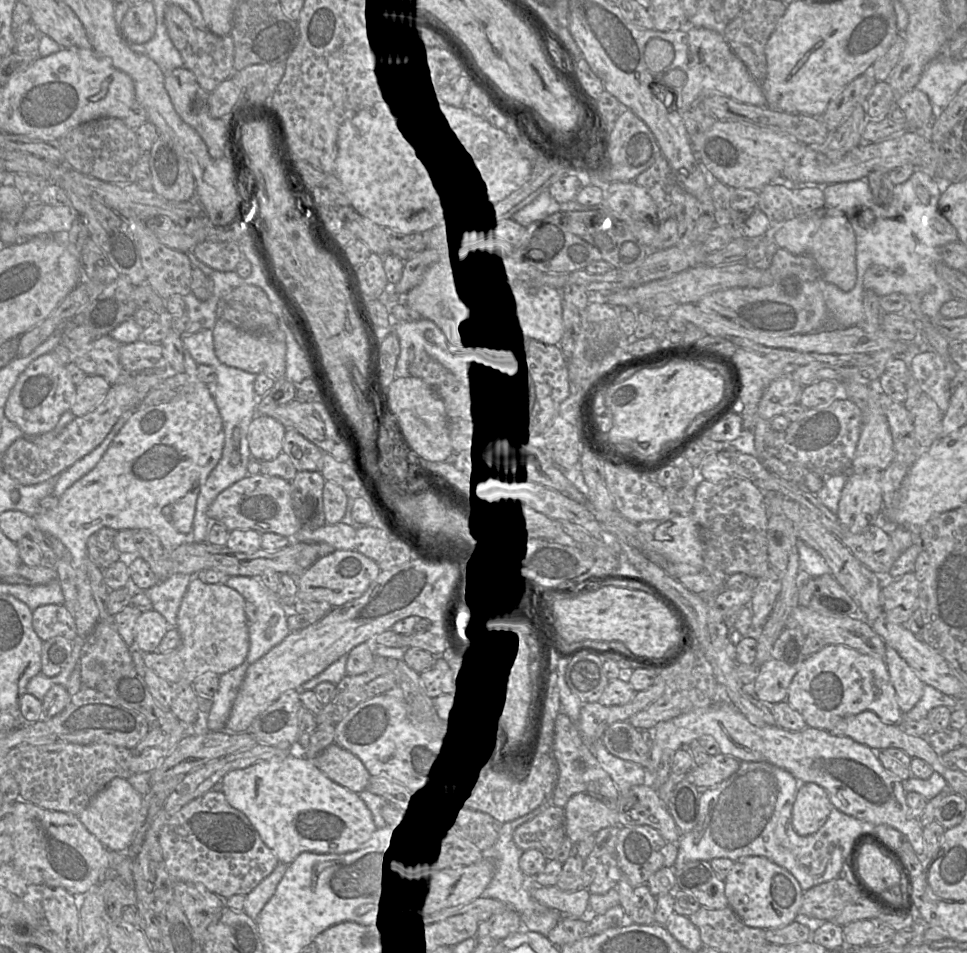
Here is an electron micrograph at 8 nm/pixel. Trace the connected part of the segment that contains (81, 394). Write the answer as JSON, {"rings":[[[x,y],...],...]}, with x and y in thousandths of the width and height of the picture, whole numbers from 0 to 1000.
{"rings":[[[90,393],[79,404],[79,418],[72,428],[79,438],[95,431],[110,416],[115,403],[105,395]]]}

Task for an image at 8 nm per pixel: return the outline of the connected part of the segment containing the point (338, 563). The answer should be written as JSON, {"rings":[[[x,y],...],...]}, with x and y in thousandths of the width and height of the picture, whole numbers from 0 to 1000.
{"rings":[[[346,576],[327,588],[309,605],[309,619],[321,627],[351,637],[372,626],[394,601],[390,589],[367,577]]]}

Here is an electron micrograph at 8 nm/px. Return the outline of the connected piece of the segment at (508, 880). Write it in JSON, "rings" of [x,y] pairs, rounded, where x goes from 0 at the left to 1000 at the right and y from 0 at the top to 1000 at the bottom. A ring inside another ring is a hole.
{"rings":[[[569,837],[568,841],[564,841],[548,853],[516,867],[515,879],[509,888],[510,898],[513,901],[513,915],[498,939],[499,941],[523,948],[538,959],[542,975],[555,978],[564,983],[566,983],[568,978],[576,971],[580,958],[557,948],[549,940],[548,930],[552,923],[546,921],[538,911],[538,900],[542,893],[532,884],[531,875],[538,866],[548,861],[568,846],[575,846],[572,845],[571,842],[569,843]]]}

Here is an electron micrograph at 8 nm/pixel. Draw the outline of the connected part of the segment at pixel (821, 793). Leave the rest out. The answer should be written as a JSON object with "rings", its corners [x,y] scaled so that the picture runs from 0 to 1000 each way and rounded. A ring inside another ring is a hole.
{"rings":[[[829,822],[819,847],[818,863],[827,877],[845,873],[854,863],[861,845],[855,831],[843,822]]]}

